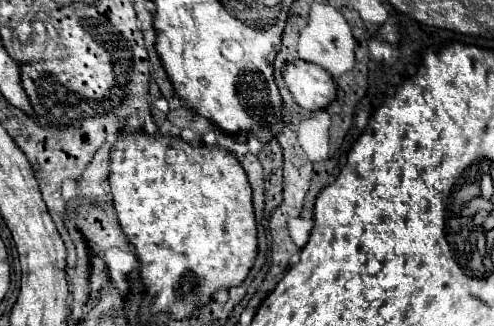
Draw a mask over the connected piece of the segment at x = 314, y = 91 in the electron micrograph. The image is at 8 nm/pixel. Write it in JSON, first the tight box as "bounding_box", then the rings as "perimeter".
{"bounding_box":[283,59,337,111],"perimeter":[[[299,59],[287,65],[283,79],[297,105],[307,111],[325,109],[337,93],[335,81],[325,69]]]}

